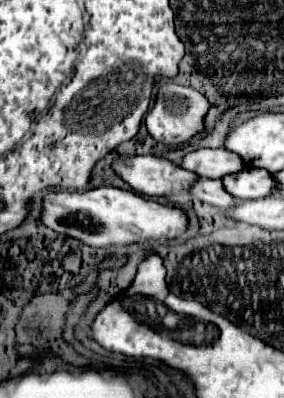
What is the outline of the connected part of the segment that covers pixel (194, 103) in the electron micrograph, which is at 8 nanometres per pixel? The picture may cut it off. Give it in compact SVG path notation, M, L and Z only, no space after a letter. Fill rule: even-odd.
M168 81L160 87L156 105L146 115L148 133L154 137L154 141L160 141L164 145L186 143L194 135L204 131L204 117L206 117L208 109L210 109L210 103L202 93L194 91L192 87L182 87L182 85L176 85L174 81Z

